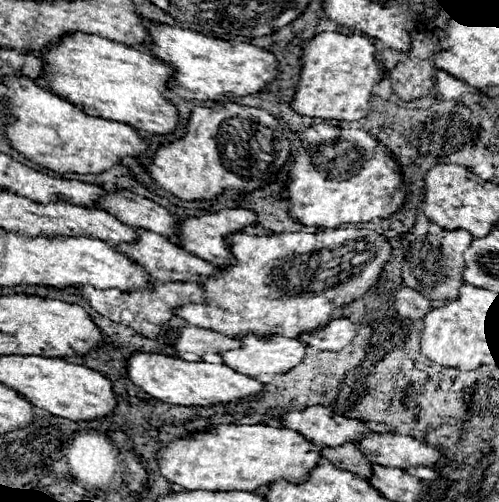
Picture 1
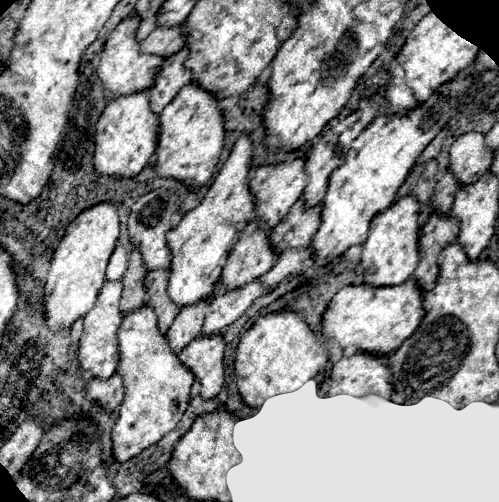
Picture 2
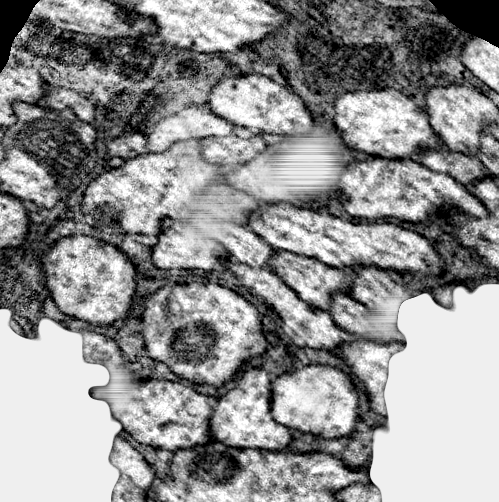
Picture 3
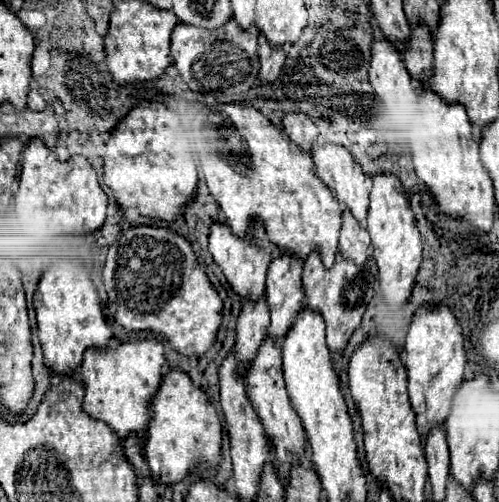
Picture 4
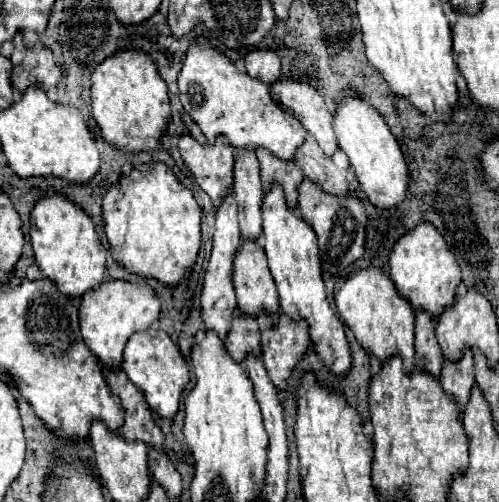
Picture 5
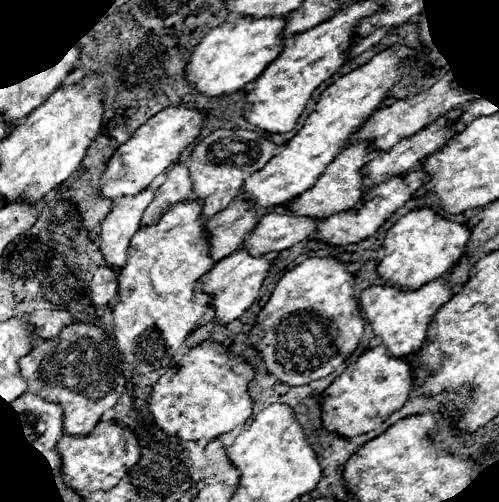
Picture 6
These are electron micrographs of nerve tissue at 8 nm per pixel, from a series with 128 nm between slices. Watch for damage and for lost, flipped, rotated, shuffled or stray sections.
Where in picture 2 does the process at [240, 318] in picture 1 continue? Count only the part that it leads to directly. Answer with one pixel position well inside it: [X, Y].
[159, 383]

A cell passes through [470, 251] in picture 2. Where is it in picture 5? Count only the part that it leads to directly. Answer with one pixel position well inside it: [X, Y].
[123, 466]

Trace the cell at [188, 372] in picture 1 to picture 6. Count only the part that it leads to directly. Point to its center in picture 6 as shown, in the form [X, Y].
[156, 144]

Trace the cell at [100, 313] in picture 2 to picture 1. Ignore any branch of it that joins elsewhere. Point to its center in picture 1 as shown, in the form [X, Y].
[259, 354]

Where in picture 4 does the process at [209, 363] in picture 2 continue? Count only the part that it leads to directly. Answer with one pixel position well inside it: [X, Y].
[245, 260]

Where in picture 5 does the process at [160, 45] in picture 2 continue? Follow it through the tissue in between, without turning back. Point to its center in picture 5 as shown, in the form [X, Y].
[457, 378]

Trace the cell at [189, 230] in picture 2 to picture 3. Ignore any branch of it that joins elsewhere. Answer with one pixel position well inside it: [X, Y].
[336, 242]

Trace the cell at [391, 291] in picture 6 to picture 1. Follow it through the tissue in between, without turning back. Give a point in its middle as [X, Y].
[104, 78]

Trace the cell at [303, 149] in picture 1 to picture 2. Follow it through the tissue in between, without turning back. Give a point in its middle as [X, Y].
[213, 458]

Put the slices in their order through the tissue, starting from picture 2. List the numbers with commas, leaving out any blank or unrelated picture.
2, 5, 3, 6, 4, 1

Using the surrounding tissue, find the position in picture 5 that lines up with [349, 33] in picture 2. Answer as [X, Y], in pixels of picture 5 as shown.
[333, 473]

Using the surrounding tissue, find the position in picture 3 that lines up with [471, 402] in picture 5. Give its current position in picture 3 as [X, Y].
[496, 142]

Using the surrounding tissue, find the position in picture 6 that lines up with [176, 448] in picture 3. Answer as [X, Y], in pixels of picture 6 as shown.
[385, 405]

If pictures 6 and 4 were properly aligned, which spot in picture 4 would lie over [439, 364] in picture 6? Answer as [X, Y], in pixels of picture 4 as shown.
[55, 368]

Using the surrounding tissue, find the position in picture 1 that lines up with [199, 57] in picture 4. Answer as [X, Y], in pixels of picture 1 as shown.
[450, 247]

